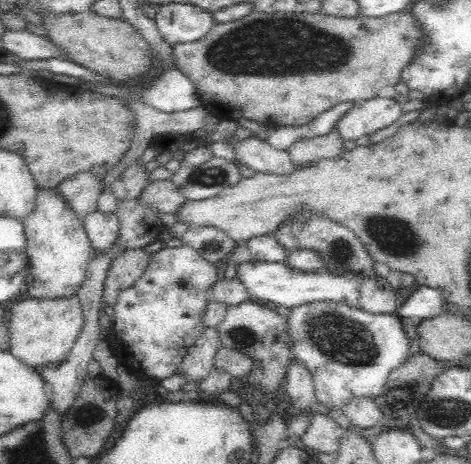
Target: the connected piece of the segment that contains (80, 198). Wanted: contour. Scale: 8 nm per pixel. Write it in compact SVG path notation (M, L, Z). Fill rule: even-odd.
M80 171L64 179L55 189L72 207L74 212L84 217L97 209L97 202L103 190L103 177L90 171Z

